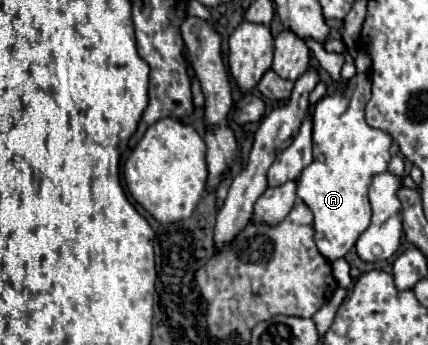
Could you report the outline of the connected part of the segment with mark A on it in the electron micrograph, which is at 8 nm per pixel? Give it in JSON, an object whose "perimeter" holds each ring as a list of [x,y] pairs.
{"perimeter":[[[357,74],[345,92],[323,98],[313,112],[313,162],[297,180],[297,196],[315,216],[315,244],[329,260],[343,258],[371,222],[367,190],[373,174],[387,170],[391,160],[391,136],[365,122],[365,104],[371,96],[369,74]]]}

